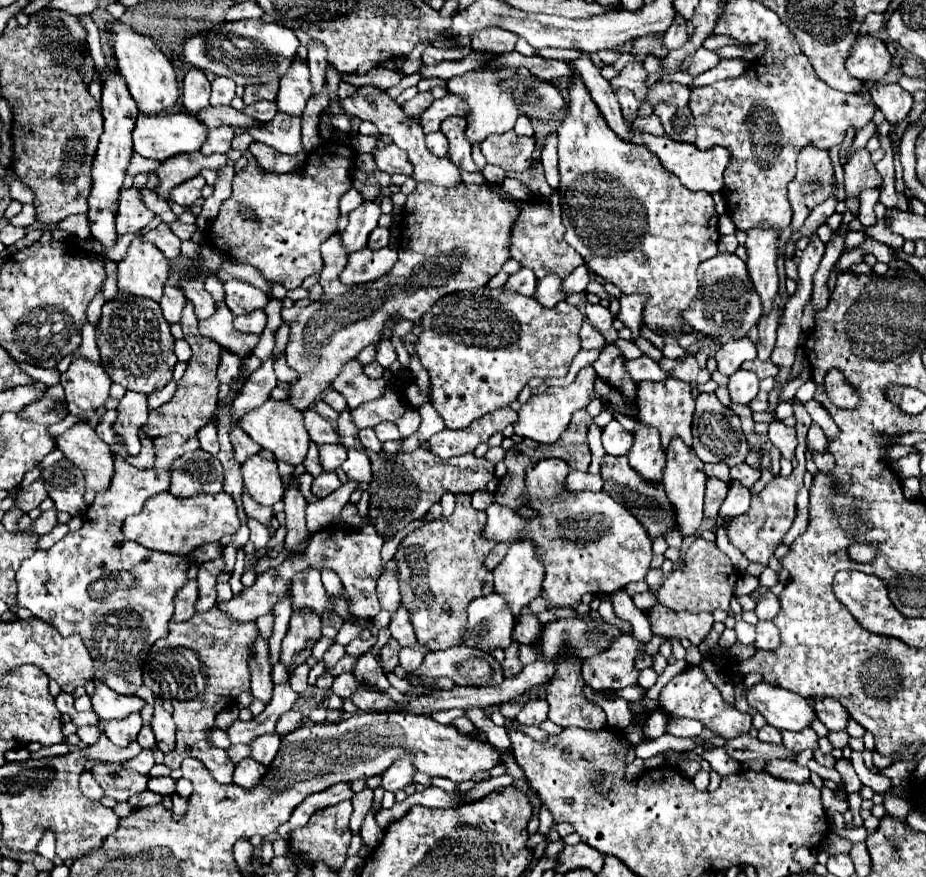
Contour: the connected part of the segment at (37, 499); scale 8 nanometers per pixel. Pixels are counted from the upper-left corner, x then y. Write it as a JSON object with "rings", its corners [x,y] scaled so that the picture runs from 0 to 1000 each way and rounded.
{"rings":[[[41,545],[37,552],[32,552],[30,556],[24,556],[19,563],[19,572],[17,579],[24,579],[26,584],[32,584],[35,579],[41,579],[43,572],[52,566],[52,561],[48,561],[48,547]]]}

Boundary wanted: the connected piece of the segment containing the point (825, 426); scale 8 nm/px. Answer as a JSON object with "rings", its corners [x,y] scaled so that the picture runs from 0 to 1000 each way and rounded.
{"rings":[[[875,456],[875,458],[870,458],[868,463],[870,463],[873,472],[877,474],[877,479],[890,490],[890,495],[892,495],[894,499],[901,502],[901,499],[907,497],[907,488],[903,486],[903,481],[896,477],[896,472],[892,470],[892,465],[890,465],[888,461],[883,461],[881,456]]]}

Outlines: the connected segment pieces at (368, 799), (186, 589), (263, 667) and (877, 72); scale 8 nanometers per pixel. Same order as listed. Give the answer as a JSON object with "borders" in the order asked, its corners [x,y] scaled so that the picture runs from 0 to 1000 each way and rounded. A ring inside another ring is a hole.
{"borders":[[[[393,899],[391,903],[387,903],[382,910],[380,910],[380,917],[382,917],[382,926],[380,926],[380,935],[378,937],[378,946],[384,951],[389,946],[389,940],[395,930],[395,926],[400,924],[402,919],[402,910],[404,910],[404,903],[400,899]]],[[[203,661],[201,668],[197,668],[188,682],[188,702],[186,707],[188,709],[199,709],[199,707],[205,707],[210,702],[210,689],[214,684],[214,666],[212,661]]],[[[285,727],[276,730],[274,755],[272,755],[272,791],[281,800],[294,798],[294,755],[289,755],[289,734]]],[[[927,41],[914,68],[916,82],[931,94],[950,94],[965,75],[965,64],[946,41]]]]}

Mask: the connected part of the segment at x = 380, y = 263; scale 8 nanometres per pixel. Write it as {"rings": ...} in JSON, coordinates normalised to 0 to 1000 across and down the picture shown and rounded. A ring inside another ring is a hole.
{"rings":[[[417,281],[415,285],[387,285],[376,292],[376,301],[367,312],[371,324],[393,324],[413,317],[428,301],[430,285]]]}

